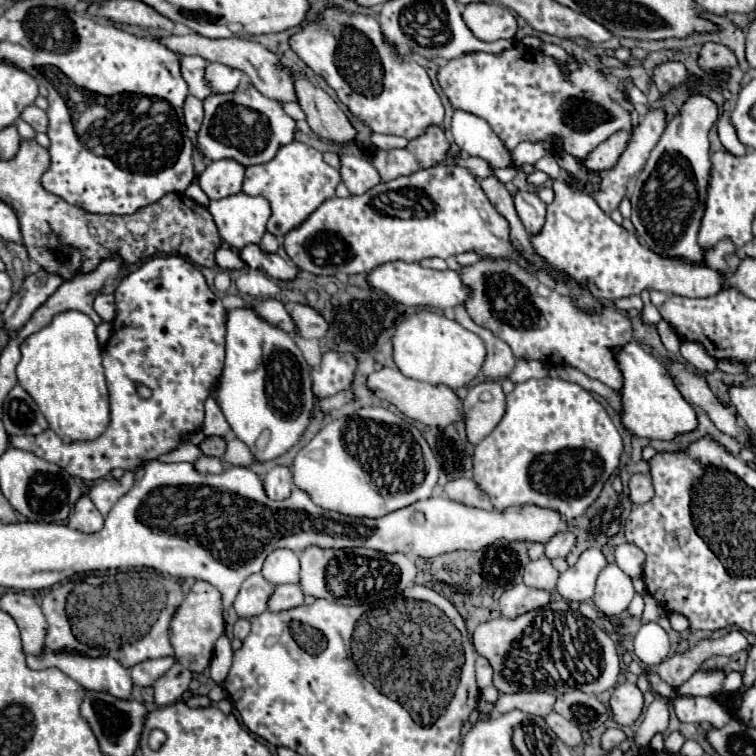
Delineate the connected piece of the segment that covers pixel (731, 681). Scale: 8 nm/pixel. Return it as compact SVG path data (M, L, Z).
M738 671L731 672L726 678L721 688L721 693L731 695L742 685L742 673Z

